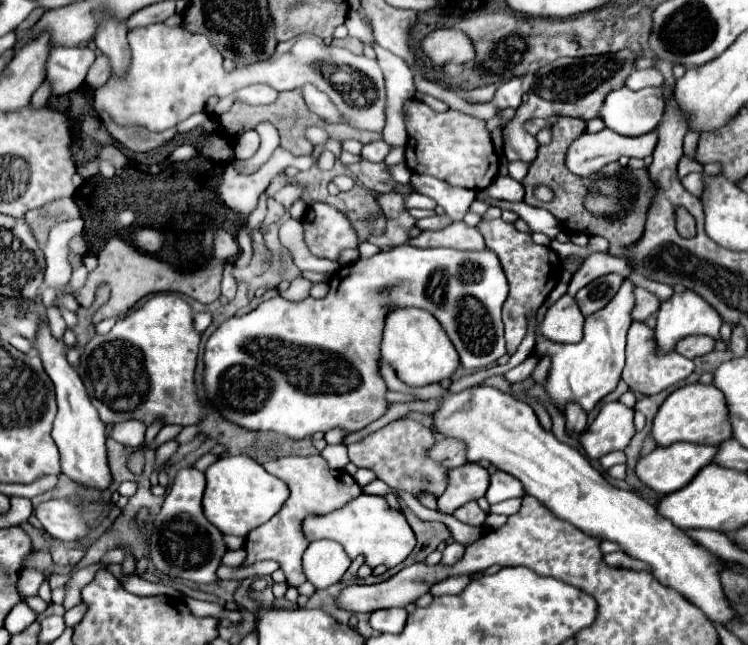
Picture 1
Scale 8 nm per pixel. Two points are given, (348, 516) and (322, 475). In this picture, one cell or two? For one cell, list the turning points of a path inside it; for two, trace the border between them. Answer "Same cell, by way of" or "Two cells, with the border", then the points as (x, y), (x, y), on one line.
Two cells, with the border (309, 543), (303, 529), (304, 520), (307, 517), (331, 514), (334, 510), (339, 510), (341, 507), (348, 505), (348, 502), (351, 502), (363, 493)

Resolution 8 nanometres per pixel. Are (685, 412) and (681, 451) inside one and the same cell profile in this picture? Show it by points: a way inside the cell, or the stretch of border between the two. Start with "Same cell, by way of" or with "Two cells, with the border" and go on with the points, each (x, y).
Two cells, with the border (658, 446), (670, 446), (670, 444), (675, 444), (676, 442), (683, 441), (698, 444), (719, 445)

